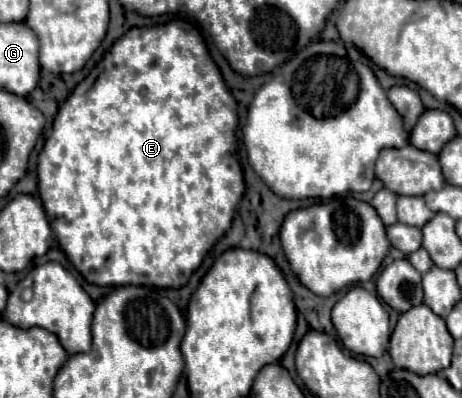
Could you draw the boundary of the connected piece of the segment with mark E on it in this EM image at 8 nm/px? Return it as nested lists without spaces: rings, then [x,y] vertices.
[[[175,19],[163,25],[131,29],[121,39],[113,43],[107,51],[103,61],[83,79],[67,101],[61,105],[55,121],[53,131],[45,141],[45,147],[37,161],[37,175],[39,175],[39,197],[43,201],[45,213],[49,221],[63,221],[51,223],[53,233],[75,265],[75,269],[95,285],[153,285],[165,289],[179,289],[183,287],[191,273],[201,265],[205,253],[227,233],[233,221],[233,211],[239,199],[243,197],[245,183],[243,171],[239,161],[236,161],[237,148],[235,132],[237,130],[237,103],[225,91],[221,73],[217,65],[209,59],[201,33],[187,21]]]

